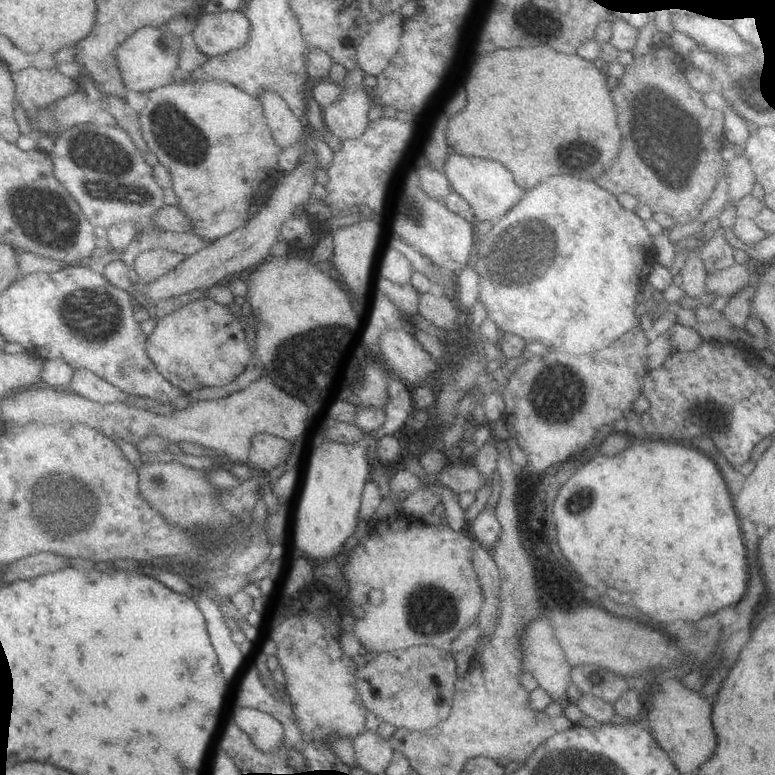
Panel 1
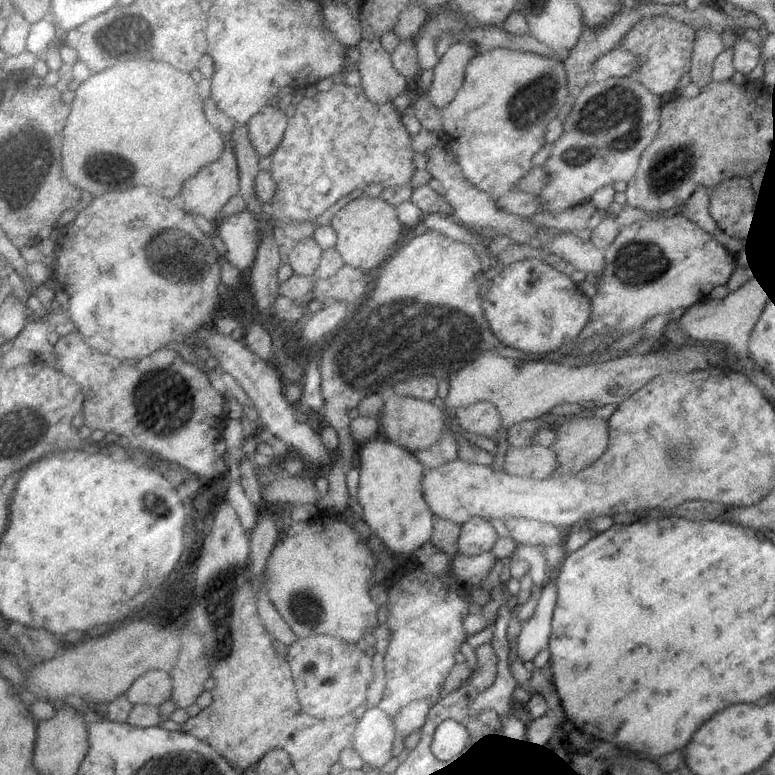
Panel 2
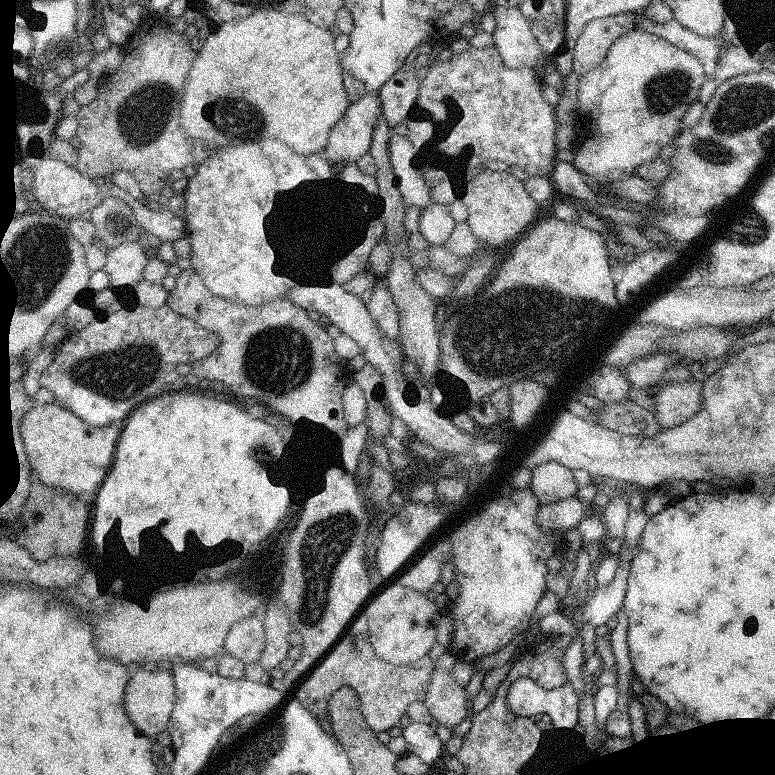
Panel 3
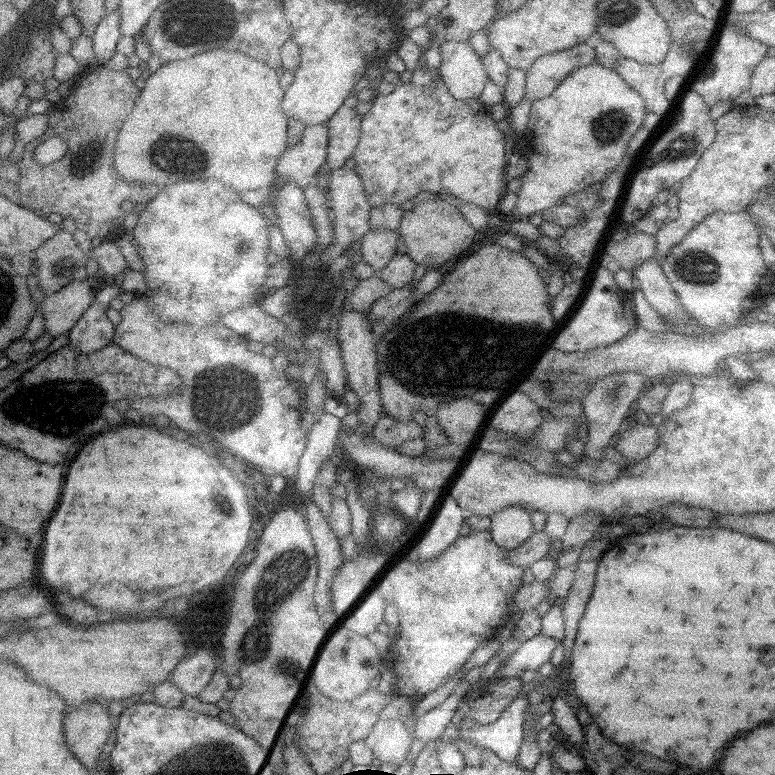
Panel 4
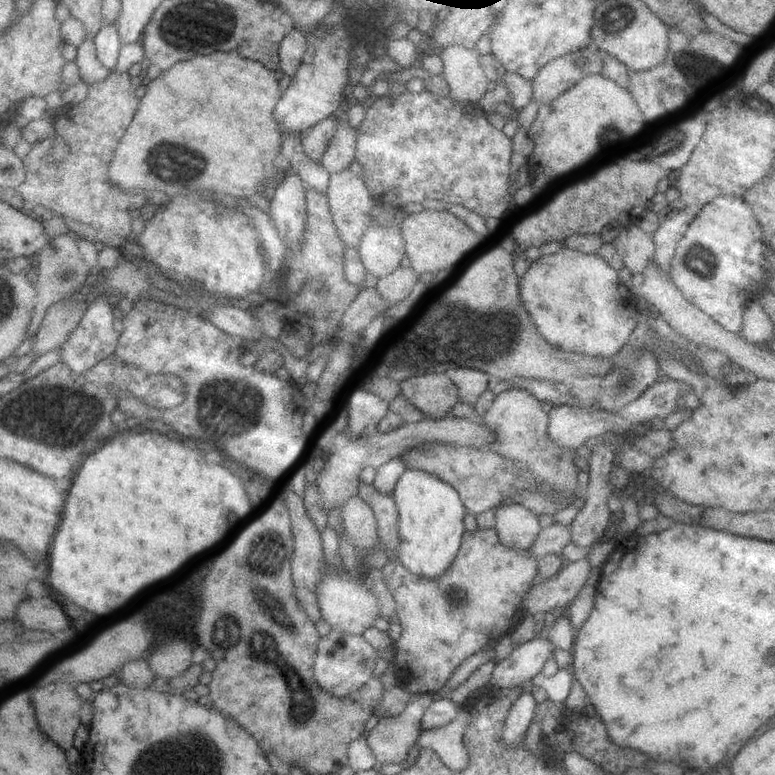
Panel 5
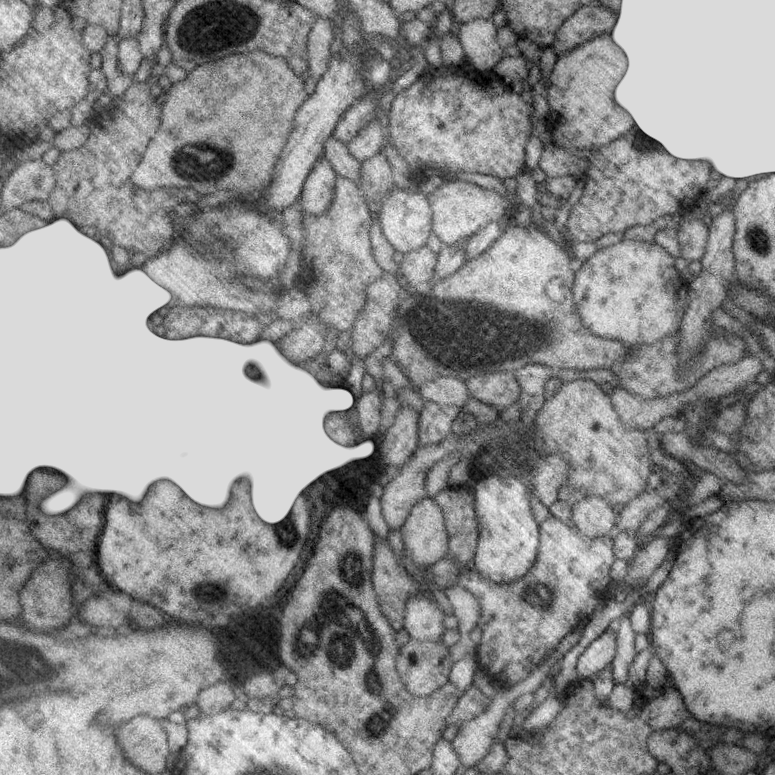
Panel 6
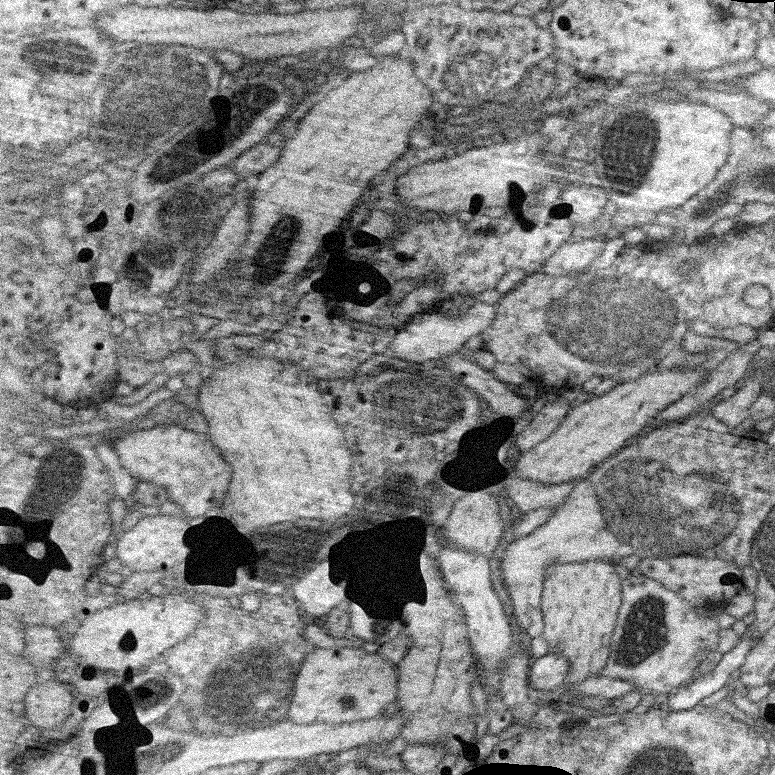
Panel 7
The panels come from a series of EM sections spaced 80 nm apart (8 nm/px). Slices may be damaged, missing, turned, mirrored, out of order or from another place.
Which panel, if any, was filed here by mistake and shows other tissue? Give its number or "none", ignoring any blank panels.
7

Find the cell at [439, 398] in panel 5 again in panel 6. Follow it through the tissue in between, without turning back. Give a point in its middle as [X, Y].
[500, 390]

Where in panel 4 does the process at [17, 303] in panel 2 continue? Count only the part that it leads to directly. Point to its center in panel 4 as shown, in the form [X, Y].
[63, 311]

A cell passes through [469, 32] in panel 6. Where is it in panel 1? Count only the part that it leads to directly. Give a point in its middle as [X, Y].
[347, 119]

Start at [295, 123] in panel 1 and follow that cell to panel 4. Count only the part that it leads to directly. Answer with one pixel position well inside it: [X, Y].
[553, 68]

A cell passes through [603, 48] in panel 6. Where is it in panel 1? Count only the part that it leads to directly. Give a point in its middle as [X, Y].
[210, 135]

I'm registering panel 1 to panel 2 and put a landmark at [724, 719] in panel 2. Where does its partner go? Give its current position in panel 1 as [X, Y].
[51, 773]

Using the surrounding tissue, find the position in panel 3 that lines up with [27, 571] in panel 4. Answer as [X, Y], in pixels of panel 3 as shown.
[79, 535]

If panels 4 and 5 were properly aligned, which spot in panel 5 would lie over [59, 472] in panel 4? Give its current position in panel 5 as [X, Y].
[65, 482]

